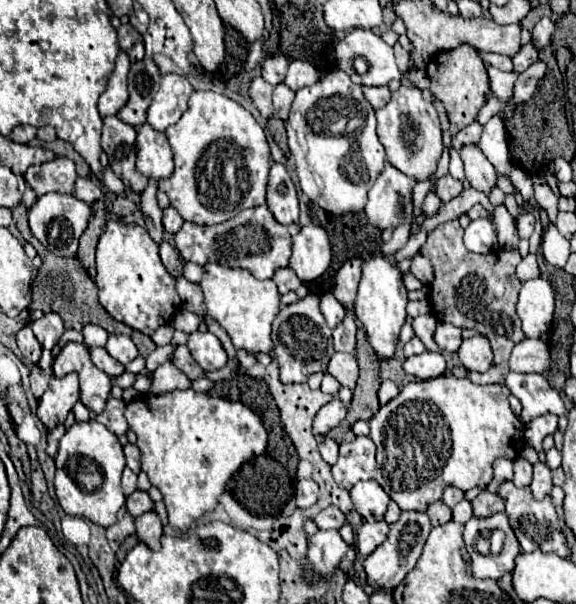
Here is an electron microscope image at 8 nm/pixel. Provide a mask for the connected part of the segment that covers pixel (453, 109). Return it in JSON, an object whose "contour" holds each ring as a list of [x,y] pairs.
{"contour":[[[462,43],[452,51],[442,51],[434,57],[430,57],[426,71],[428,71],[428,77],[430,77],[430,91],[446,107],[446,113],[448,113],[448,119],[450,119],[450,133],[456,135],[462,127],[466,127],[474,121],[478,109],[488,99],[490,83],[488,83],[484,61],[474,47]]]}

